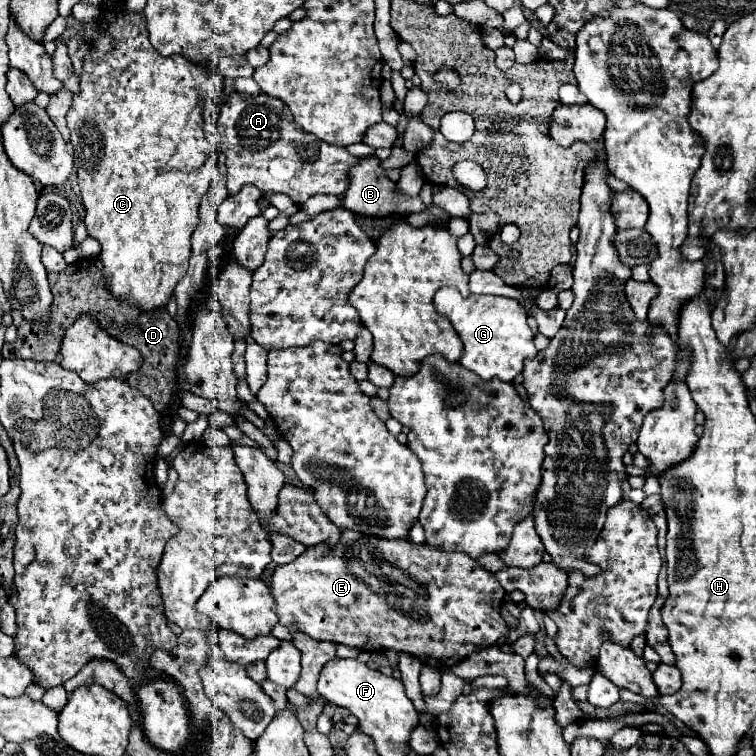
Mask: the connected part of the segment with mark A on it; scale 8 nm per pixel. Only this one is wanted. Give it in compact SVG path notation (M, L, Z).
M233 93L221 103L215 123L220 154L225 155L229 193L237 193L245 183L251 183L261 189L261 193L285 193L293 203L305 203L317 193L343 195L347 187L347 169L355 157L349 155L345 147L327 145L315 135L299 129L283 101L265 93Z

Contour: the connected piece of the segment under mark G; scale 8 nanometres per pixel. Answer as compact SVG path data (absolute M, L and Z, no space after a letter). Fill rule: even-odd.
M441 287L435 293L435 309L441 317L447 317L463 341L463 353L459 363L477 373L481 379L499 377L511 383L523 369L523 359L533 357L537 347L533 343L533 331L527 323L527 313L517 299L499 295L469 295L463 297L455 287Z

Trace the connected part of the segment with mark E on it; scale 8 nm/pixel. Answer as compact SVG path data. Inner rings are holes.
M343 529L335 547L307 547L299 561L277 567L271 577L271 593L275 599L275 613L285 627L295 625L313 639L345 643L361 651L407 651L437 669L449 669L469 657L475 647L489 647L501 637L507 639L507 643L513 643L521 635L534 635L539 631L535 611L529 606L524 608L519 626L507 629L507 623L501 617L505 589L491 571L483 569L477 561L471 561L465 553L447 553L427 543L415 545L409 537L381 539L353 529Z

